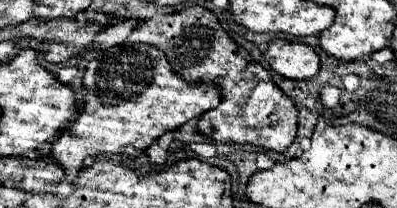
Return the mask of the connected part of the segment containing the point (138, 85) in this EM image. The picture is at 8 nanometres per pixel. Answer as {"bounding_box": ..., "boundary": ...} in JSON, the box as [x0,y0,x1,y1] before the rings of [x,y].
{"bounding_box":[53,44,221,180],"boundary":[[[121,44],[103,52],[103,58],[89,62],[85,76],[85,98],[81,116],[63,130],[53,142],[53,156],[59,166],[65,168],[67,180],[75,180],[79,168],[83,168],[85,156],[97,154],[127,154],[139,156],[167,130],[181,128],[191,118],[199,118],[203,112],[217,108],[221,102],[219,86],[213,84],[189,84],[173,72],[169,60],[159,48],[149,44]]]}

